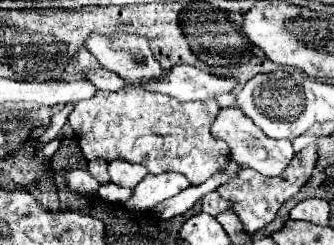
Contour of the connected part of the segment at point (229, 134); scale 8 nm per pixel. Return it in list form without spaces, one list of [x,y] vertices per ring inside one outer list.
[[[225,107],[217,113],[217,117],[211,123],[211,135],[225,141],[231,149],[231,157],[241,163],[243,167],[251,167],[263,175],[279,175],[295,155],[291,141],[275,141],[269,139],[239,107]]]

